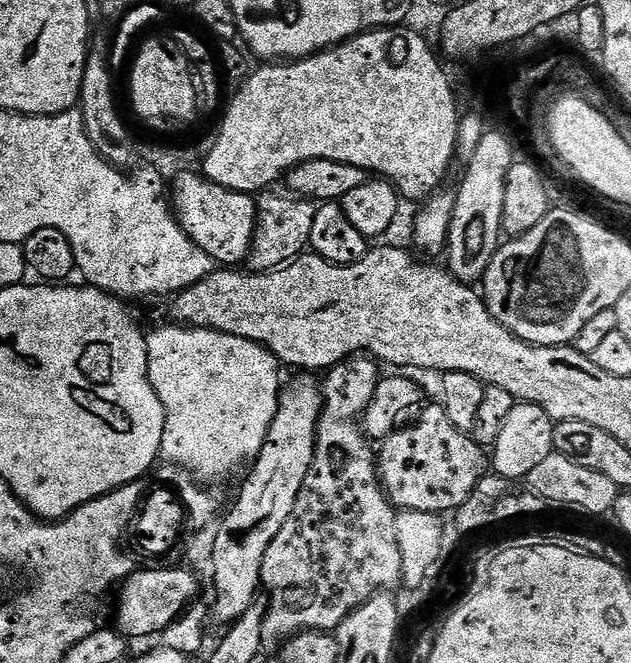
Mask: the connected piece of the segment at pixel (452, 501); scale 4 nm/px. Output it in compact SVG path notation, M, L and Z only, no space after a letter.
M432 402L432 405L421 407L419 409L416 421L409 428L405 426L397 427L396 431L385 438L378 448L378 471L380 473L380 485L384 487L384 493L388 496L388 501L395 506L400 512L435 512L437 514L455 513L456 509L462 506L462 502L466 502L466 498L470 498L470 494L474 494L474 486L478 486L478 482L489 471L490 456L485 449L480 447L478 442L472 440L469 433L458 430L458 426L454 426L454 422L450 422L450 417L446 415L446 410L438 402Z

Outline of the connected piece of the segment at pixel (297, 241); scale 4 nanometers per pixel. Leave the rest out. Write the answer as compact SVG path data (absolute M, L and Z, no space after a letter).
M265 190L255 197L256 233L248 250L246 264L253 272L272 272L295 260L310 245L310 229L314 227L317 205L291 194L279 196L276 190Z

